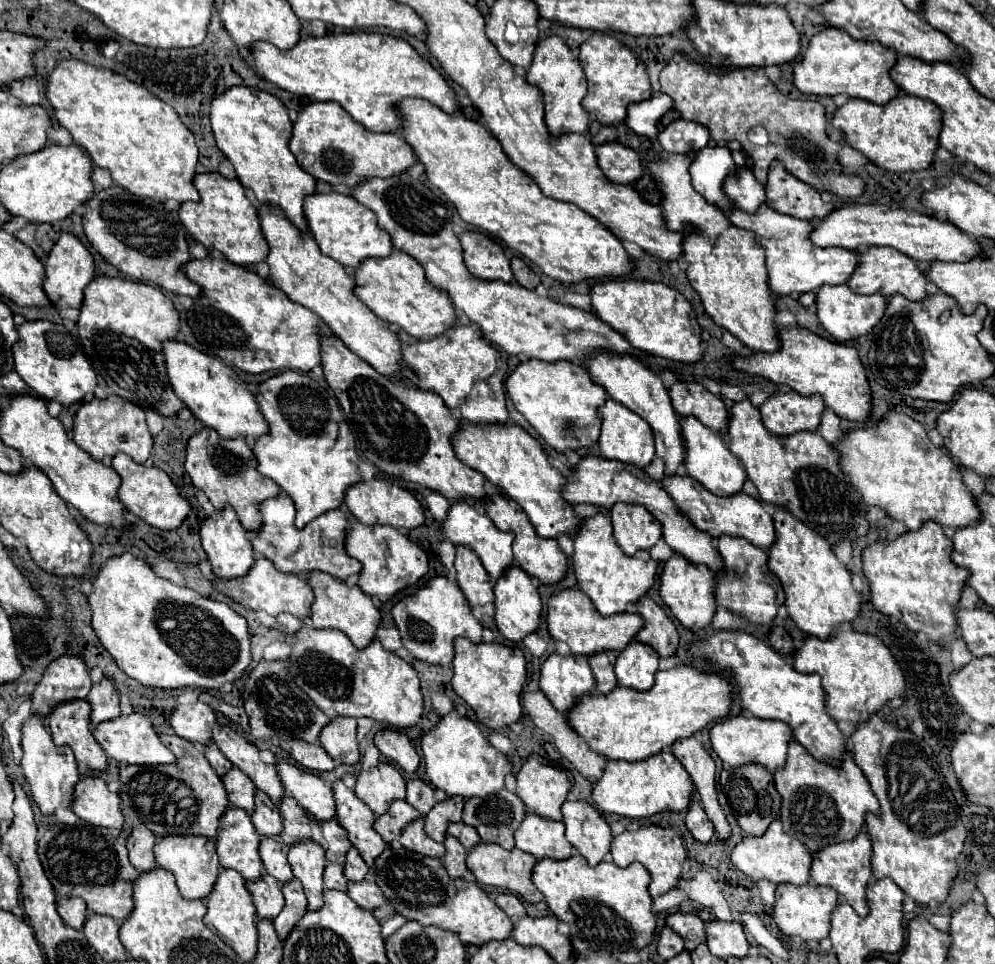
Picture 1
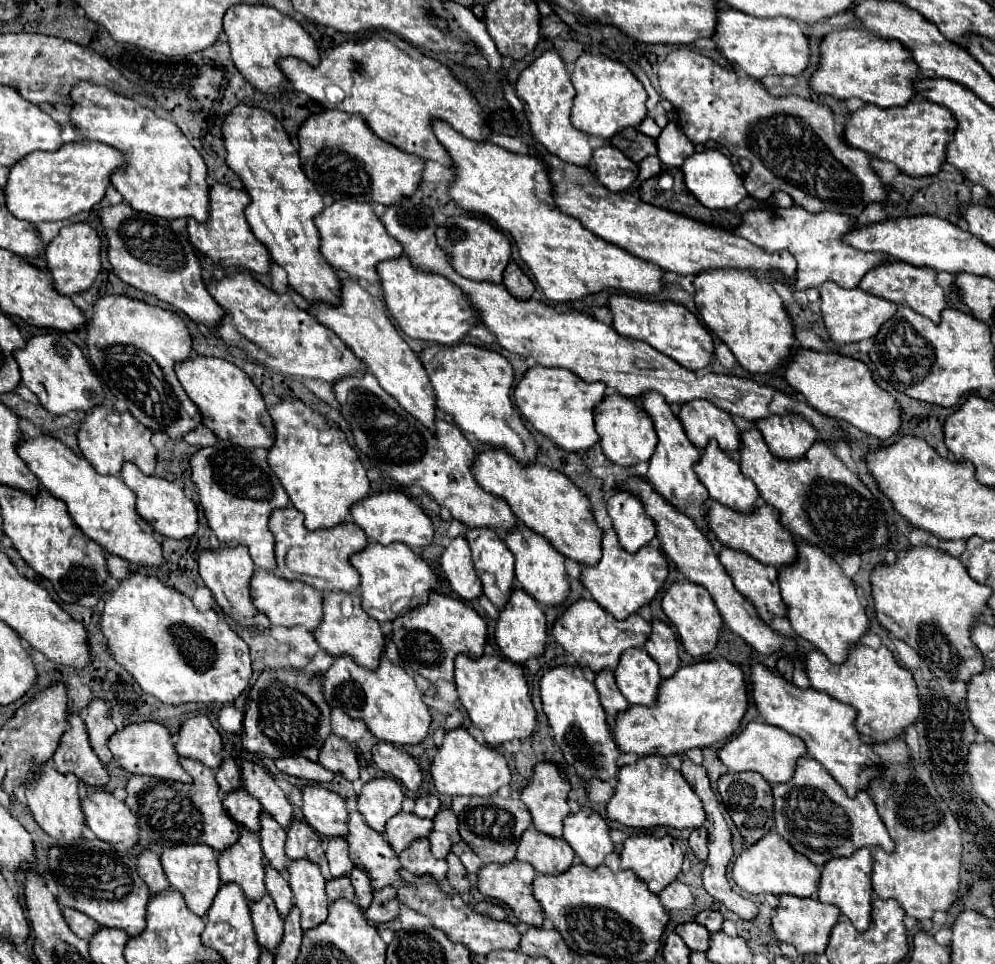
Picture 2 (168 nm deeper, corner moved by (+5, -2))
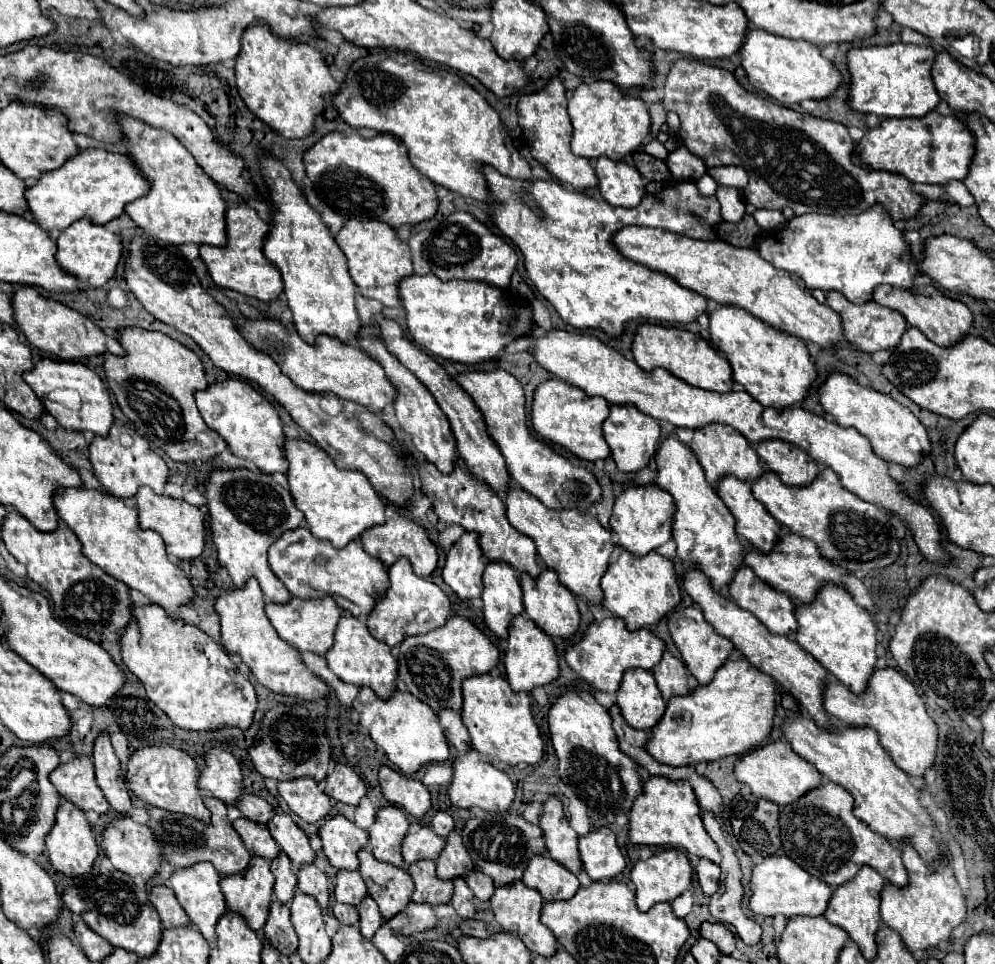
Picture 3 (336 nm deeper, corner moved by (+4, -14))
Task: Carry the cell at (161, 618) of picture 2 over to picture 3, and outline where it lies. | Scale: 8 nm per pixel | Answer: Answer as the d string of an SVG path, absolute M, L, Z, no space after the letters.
M144 606L144 608L134 608L134 618L130 626L126 626L122 640L122 660L128 666L130 672L136 674L136 678L144 684L148 698L162 708L170 720L184 728L184 730L196 730L196 732L214 732L224 726L230 728L242 728L248 730L254 712L256 712L256 692L252 684L246 680L246 676L240 672L238 662L232 660L228 652L224 652L206 632L202 632L196 626L190 626L182 620L172 620L168 614L156 606Z

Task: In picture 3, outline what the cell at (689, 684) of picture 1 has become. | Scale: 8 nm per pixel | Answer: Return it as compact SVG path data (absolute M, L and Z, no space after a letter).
M746 658L728 660L716 674L708 686L698 686L686 698L672 698L666 708L666 718L662 726L650 736L650 754L668 766L694 766L698 762L720 760L734 754L750 752L766 742L774 726L776 714L776 690L778 684L758 668L754 668Z

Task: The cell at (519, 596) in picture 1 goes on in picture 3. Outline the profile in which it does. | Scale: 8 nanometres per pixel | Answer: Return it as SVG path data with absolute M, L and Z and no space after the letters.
M522 614L510 622L508 652L504 654L504 666L506 666L506 678L512 690L516 692L532 692L536 686L546 686L560 676L558 654L552 638L542 634L542 630L538 630L538 626L534 626L534 622L530 622Z

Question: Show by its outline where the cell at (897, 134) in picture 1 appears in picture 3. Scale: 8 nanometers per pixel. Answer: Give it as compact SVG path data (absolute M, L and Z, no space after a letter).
M928 112L922 118L888 118L880 124L880 128L866 130L866 136L858 142L858 156L866 166L902 174L910 182L946 184L950 180L964 180L968 176L968 168L970 168L970 162L974 156L974 134L954 114L942 116L938 112Z

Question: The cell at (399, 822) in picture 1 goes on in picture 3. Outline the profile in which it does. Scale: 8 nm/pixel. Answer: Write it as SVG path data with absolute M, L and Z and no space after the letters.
M422 826L418 832L410 832L402 842L402 856L406 864L414 864L418 860L436 860L444 850L446 840L432 832L430 826Z

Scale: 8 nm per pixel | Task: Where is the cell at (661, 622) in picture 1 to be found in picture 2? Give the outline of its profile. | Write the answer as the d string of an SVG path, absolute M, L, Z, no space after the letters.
M651 620L651 636L647 638L643 646L649 656L659 664L661 678L669 678L679 668L679 656L677 656L677 640L675 632L667 622Z

